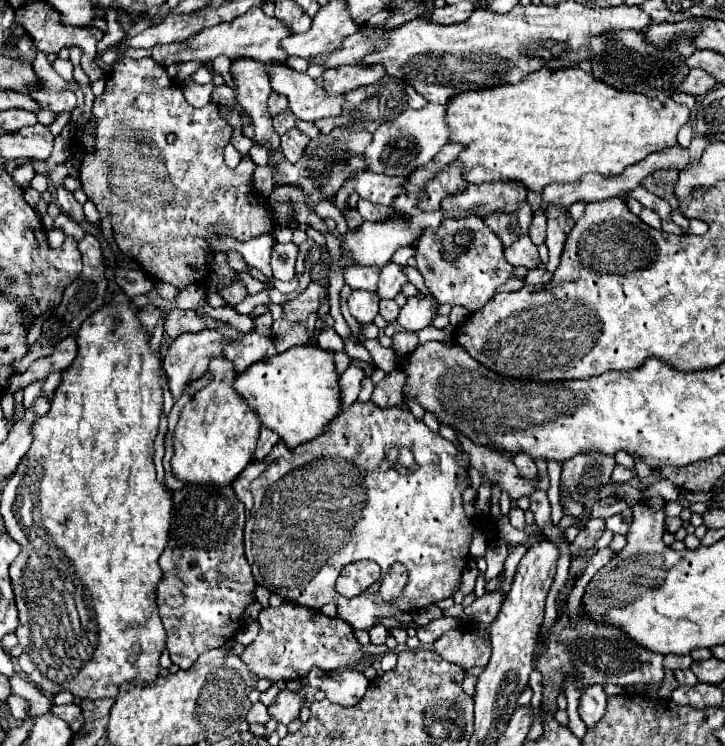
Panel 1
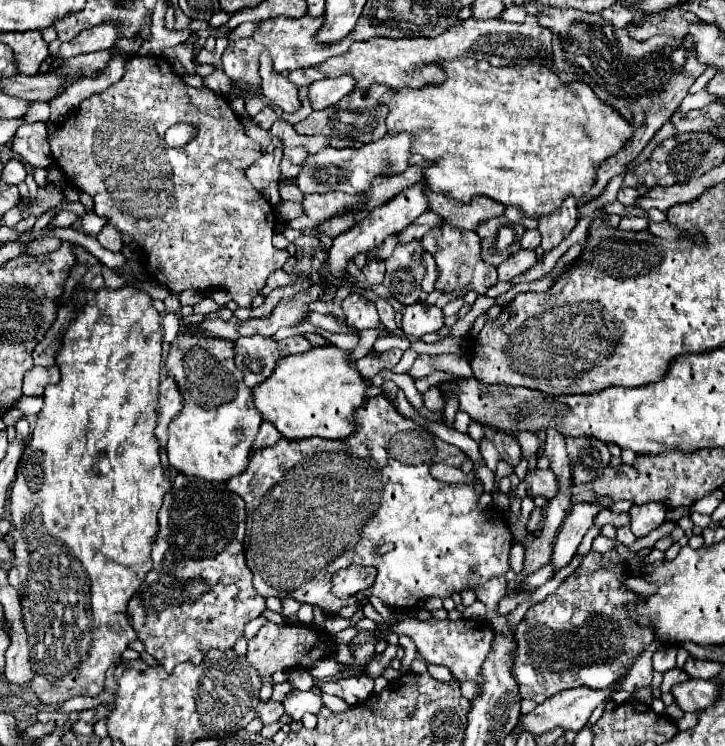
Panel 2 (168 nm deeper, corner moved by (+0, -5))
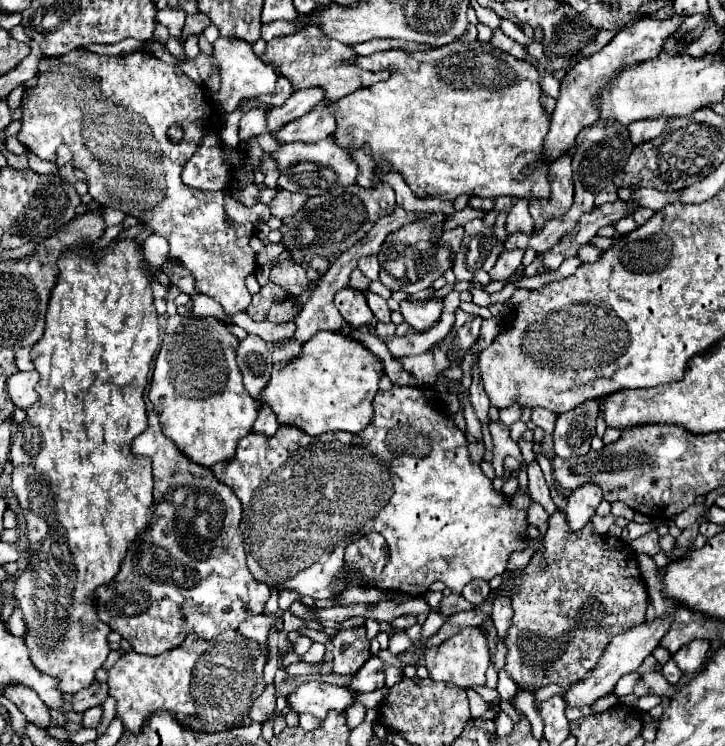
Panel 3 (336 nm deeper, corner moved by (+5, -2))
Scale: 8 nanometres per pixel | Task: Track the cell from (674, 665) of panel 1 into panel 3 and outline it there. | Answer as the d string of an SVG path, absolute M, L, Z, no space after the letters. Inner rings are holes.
M637 672L627 674L627 676L621 676L621 680L619 680L619 682L615 684L615 688L613 688L613 694L615 694L617 698L623 698L623 696L631 694L631 692L633 692L633 686L637 684L637 680L639 680L639 674L637 674Z

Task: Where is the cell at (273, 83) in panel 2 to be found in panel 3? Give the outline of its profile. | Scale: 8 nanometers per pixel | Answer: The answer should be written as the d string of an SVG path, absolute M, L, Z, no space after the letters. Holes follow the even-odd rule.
M219 36L213 42L213 56L219 64L219 74L221 74L221 86L215 96L215 104L219 106L219 110L231 114L233 110L237 110L241 100L275 92L275 82L277 82L275 70L269 64L261 64L261 60L255 56L251 44L239 40L239 38L221 38Z

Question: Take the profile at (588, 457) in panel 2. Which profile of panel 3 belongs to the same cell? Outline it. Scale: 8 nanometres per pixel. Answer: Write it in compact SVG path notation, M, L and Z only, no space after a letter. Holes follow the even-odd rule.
M587 400L575 406L573 410L559 414L553 430L553 450L561 458L571 458L571 456L581 456L583 448L591 448L591 438L595 436L595 420L599 412L599 402L597 400Z

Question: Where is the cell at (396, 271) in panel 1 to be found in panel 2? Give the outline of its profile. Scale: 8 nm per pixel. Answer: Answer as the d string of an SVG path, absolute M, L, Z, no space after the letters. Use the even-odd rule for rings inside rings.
M418 241L396 245L392 257L386 259L384 287L402 305L412 305L420 299L420 281L424 277L424 267L420 265L422 247Z

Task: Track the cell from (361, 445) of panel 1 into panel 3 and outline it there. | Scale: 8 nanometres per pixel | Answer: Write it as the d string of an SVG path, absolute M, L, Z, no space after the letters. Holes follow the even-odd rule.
M401 386L401 388L391 388L389 392L379 390L375 396L375 418L371 420L371 424L361 430L359 434L349 434L349 432L327 432L321 436L309 436L307 432L303 432L297 426L289 426L283 424L275 436L265 436L265 434L257 434L257 432L249 432L245 438L239 440L237 444L237 452L233 456L233 460L225 460L215 464L211 470L215 474L215 478L219 478L223 484L227 484L235 496L241 500L243 504L243 520L241 520L241 532L243 532L243 542L245 542L245 552L247 552L247 566L249 572L259 580L265 582L271 590L297 590L303 596L309 598L335 598L339 592L343 592L347 588L349 580L337 580L333 582L335 574L339 574L343 570L343 556L345 556L345 548L359 536L367 534L367 532L379 532L389 546L389 564L383 568L379 580L377 580L377 588L381 590L391 590L391 592L407 592L411 596L423 596L427 592L427 588L441 580L451 592L461 594L461 590L465 588L465 584L469 584L471 580L491 580L497 574L503 574L507 568L507 560L511 552L517 550L525 550L529 548L529 536L527 536L527 508L531 504L531 496L527 488L517 488L517 492L511 498L505 498L503 492L493 490L491 480L483 474L481 466L477 462L471 460L469 450L467 450L467 440L465 434L455 426L455 422L441 410L429 404L427 398L427 390L423 388L409 388L409 386Z

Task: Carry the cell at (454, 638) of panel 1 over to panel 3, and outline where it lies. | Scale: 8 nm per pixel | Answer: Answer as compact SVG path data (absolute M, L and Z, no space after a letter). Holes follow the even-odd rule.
M463 628L453 638L445 640L441 646L425 650L425 666L429 670L431 680L451 682L461 688L475 688L485 684L485 670L489 666L489 650L485 644L485 636L479 628Z

